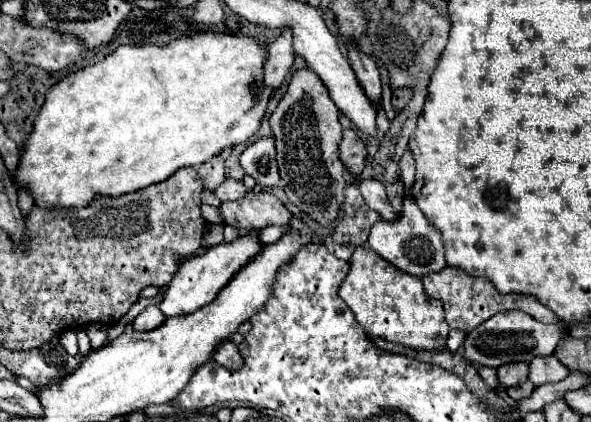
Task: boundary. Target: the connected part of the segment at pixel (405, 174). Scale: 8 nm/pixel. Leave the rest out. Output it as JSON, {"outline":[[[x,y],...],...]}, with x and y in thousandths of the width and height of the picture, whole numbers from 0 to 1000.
{"outline":[[[694,355],[680,370],[680,379],[677,379],[677,427],[680,427],[680,441],[684,441],[684,455],[690,455],[694,445],[697,445],[697,436],[701,436],[701,412],[704,412],[704,403],[701,403],[701,374],[697,374],[697,365],[694,365]]]}

